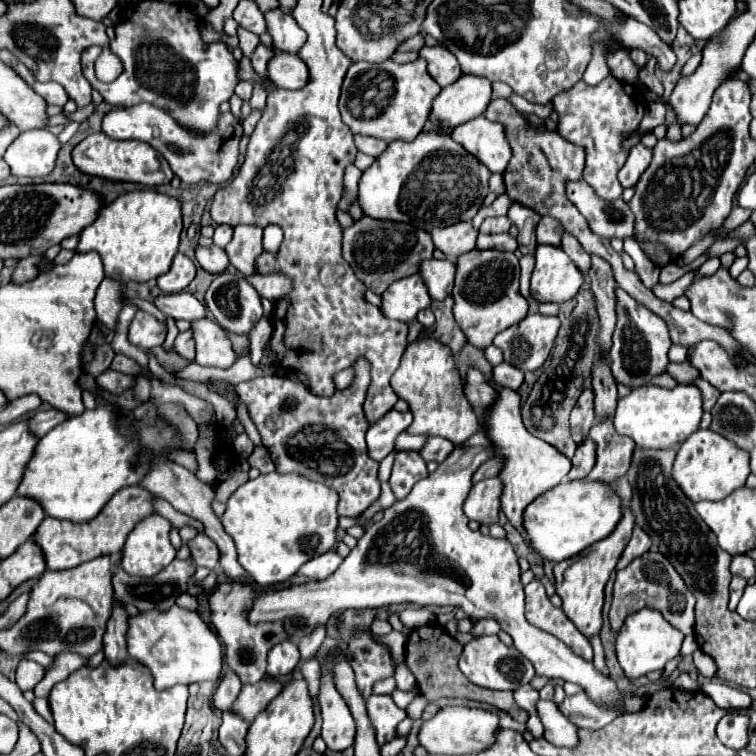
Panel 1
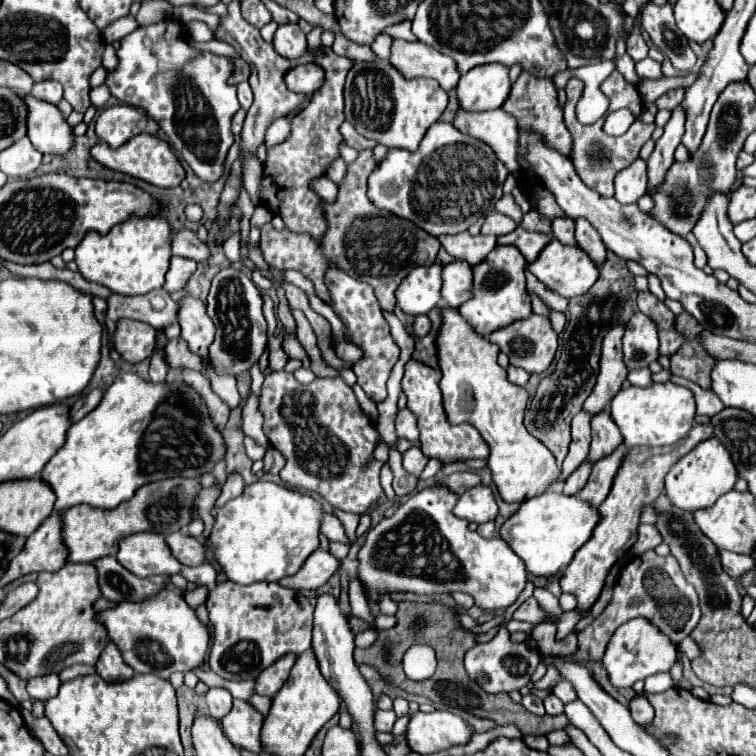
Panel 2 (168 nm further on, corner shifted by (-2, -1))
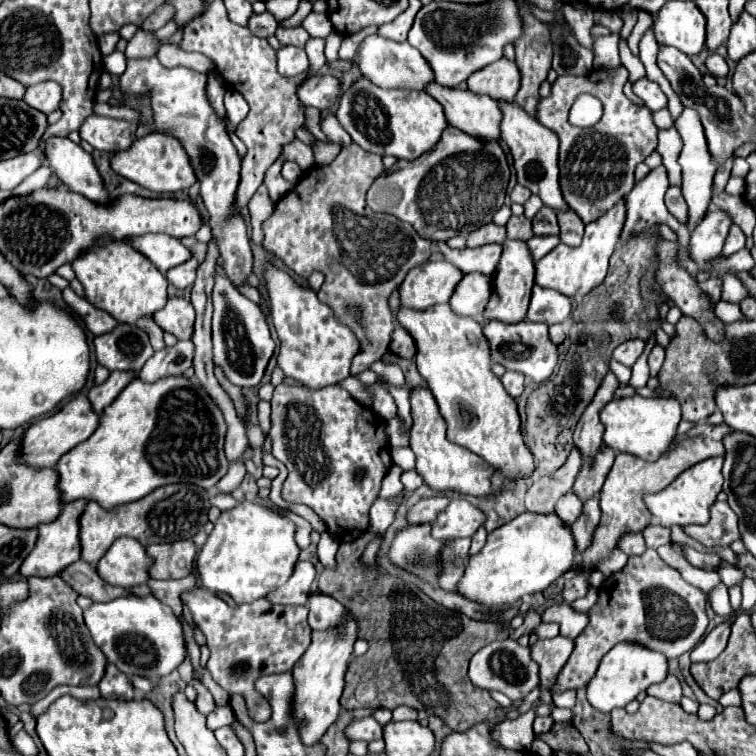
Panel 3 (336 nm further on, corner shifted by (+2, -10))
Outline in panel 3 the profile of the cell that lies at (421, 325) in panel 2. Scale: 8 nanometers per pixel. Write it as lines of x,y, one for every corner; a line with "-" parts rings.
395,328
391,334
391,350
401,358
413,358
417,354
417,346
413,336
405,328

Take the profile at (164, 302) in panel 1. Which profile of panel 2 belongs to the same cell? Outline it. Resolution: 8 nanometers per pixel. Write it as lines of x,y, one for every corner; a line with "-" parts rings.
157,289
157,291
151,291
141,297
127,297
127,295
107,297
105,325
112,349
116,321
123,317
149,323
153,329
163,329
165,325
177,321
177,303
169,297
169,293
165,289

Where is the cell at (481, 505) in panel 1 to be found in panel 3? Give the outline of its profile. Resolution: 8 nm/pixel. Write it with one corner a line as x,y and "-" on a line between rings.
455,498
445,512
437,516
433,522
433,536
437,540
455,540
455,538
465,538
473,536
477,528
485,524
487,516
469,504
463,498

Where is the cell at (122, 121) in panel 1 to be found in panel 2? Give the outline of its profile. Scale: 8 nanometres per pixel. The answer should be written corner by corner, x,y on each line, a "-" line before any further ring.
113,105
101,109
95,121
95,133
111,147
121,147
139,133
157,133
157,121
131,105

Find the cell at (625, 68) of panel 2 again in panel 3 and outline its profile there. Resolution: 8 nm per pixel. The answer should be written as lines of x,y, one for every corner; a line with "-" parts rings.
611,33
607,36
593,36
593,68
597,70
615,70
621,66
619,60
619,39
620,35

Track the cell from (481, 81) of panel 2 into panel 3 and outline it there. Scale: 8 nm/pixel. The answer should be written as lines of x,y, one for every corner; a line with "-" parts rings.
503,58
479,72
471,74
467,80
467,90
473,94
485,94
495,102
513,102
519,90
519,68
515,62

